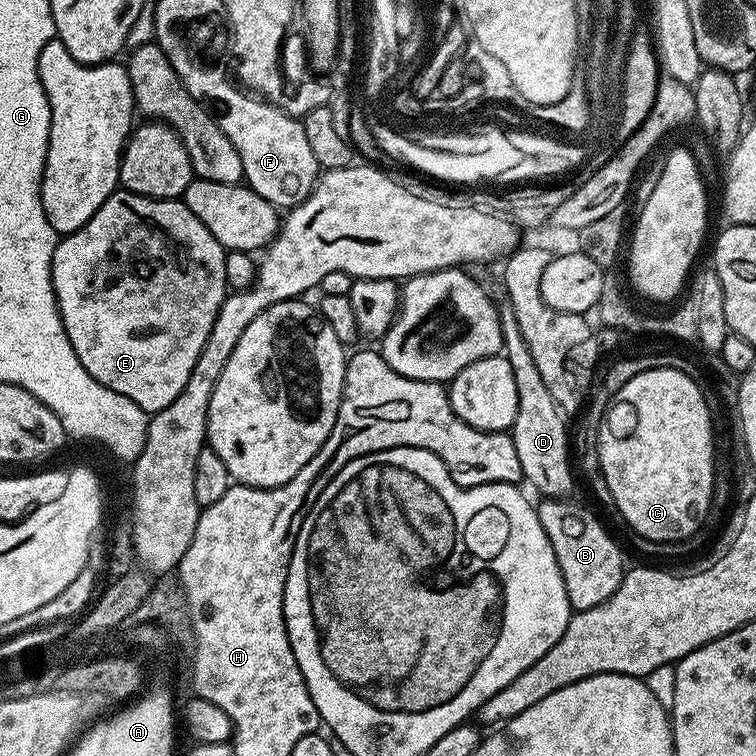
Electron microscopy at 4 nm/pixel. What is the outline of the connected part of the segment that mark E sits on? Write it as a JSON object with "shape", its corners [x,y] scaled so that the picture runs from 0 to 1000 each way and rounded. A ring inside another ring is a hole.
{"shape":[[[155,251],[102,307],[91,307],[75,321],[69,343],[69,377],[74,398],[79,406],[79,419],[85,427],[87,442],[93,447],[93,458],[98,458],[98,468],[103,468],[103,479],[114,484],[114,495],[135,511],[151,516],[156,521],[167,521],[172,532],[177,532],[190,545],[205,548],[212,545],[230,526],[241,521],[241,511],[246,511],[246,500],[251,500],[251,489],[257,489],[257,479],[262,479],[262,468],[267,468],[267,458],[272,458],[272,447],[278,447],[278,437],[283,431],[283,421],[288,421],[288,410],[294,405],[303,385],[299,368],[299,347],[295,328],[272,304],[272,299],[243,271],[242,263],[205,265],[197,259],[184,259],[176,254]]]}

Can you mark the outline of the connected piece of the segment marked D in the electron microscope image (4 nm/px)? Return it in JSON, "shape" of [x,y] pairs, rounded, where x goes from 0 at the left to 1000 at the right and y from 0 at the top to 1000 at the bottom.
{"shape":[[[671,405],[660,409],[664,431],[664,468],[675,479],[675,489],[680,489],[680,505],[685,509],[685,553],[680,553],[675,575],[680,585],[680,595],[685,595],[685,611],[690,611],[690,627],[697,639],[704,639],[720,659],[751,659],[757,651],[757,614],[751,610],[751,566],[746,562],[747,546],[741,544],[733,532],[728,516],[722,516],[722,505],[717,505],[717,495],[712,495],[712,484],[701,470],[701,458],[696,458],[696,447],[690,447],[690,435],[685,431],[685,421],[680,421],[680,410]]]}

